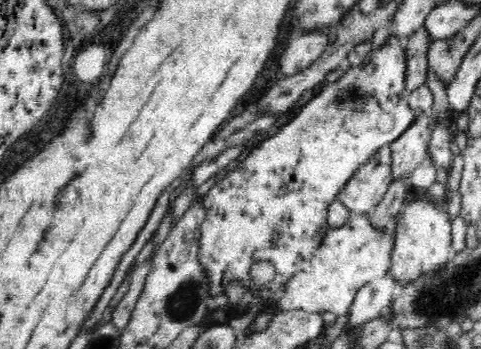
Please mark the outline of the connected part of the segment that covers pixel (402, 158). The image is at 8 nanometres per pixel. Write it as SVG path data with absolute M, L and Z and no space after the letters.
M415 113L411 127L393 143L389 143L392 151L392 179L411 177L411 173L421 165L428 156L427 147L431 139L431 119L426 113Z

